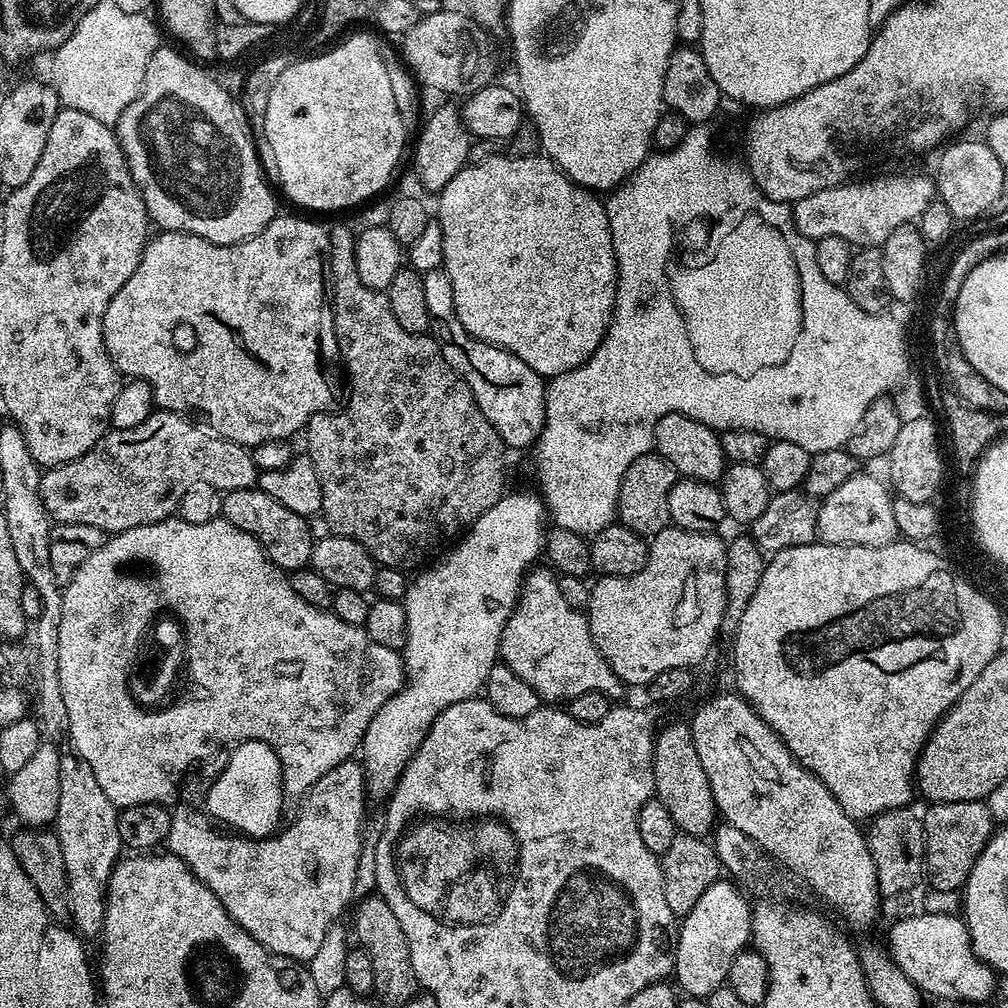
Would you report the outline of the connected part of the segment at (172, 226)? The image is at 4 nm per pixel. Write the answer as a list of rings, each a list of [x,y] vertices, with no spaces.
[[[167,46],[156,49],[156,53],[152,55],[146,66],[143,90],[134,102],[130,102],[130,106],[126,106],[126,110],[122,110],[122,114],[114,126],[114,131],[120,140],[120,149],[124,151],[124,157],[128,163],[128,172],[132,175],[132,180],[136,183],[136,188],[140,191],[140,197],[148,211],[148,219],[155,227],[157,224],[157,229],[170,232],[189,232],[198,238],[209,240],[212,244],[237,244],[243,240],[254,238],[254,234],[258,234],[278,215],[276,200],[272,197],[272,192],[268,189],[270,187],[269,181],[260,168],[256,151],[252,145],[252,137],[248,130],[248,119],[244,116],[239,99],[233,93],[231,96],[206,69],[199,68],[199,66],[204,66],[193,62],[183,51],[180,52],[175,52],[174,49],[167,48]]]

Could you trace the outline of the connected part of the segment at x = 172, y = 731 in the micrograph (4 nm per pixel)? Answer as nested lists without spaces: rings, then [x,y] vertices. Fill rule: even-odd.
[[[169,518],[166,520],[159,520],[153,524],[143,524],[142,526],[134,526],[130,530],[125,532],[118,532],[109,535],[103,546],[99,548],[94,554],[90,554],[90,558],[86,558],[86,562],[82,562],[82,566],[78,566],[78,570],[72,575],[71,580],[67,584],[63,585],[63,600],[61,602],[61,624],[58,626],[58,670],[60,671],[61,680],[61,692],[62,698],[65,699],[66,714],[69,718],[69,724],[67,726],[67,735],[71,738],[74,747],[75,755],[79,756],[81,760],[84,760],[88,764],[90,770],[93,771],[94,777],[98,780],[98,784],[102,788],[106,798],[110,800],[117,809],[129,808],[130,806],[138,806],[139,804],[163,804],[169,803],[168,799],[176,792],[176,787],[180,784],[180,775],[183,772],[188,772],[195,766],[199,760],[204,760],[207,756],[215,754],[219,748],[227,749],[229,746],[235,746],[243,740],[257,740],[258,742],[268,743],[276,752],[278,758],[281,760],[281,769],[284,771],[284,794],[285,797],[303,798],[307,795],[308,791],[318,782],[318,778],[322,778],[326,774],[330,774],[330,770],[334,770],[334,766],[338,766],[344,760],[353,759],[357,755],[358,749],[363,745],[364,735],[366,734],[366,726],[370,726],[370,722],[374,718],[374,714],[378,714],[378,710],[390,699],[390,697],[399,692],[404,686],[406,679],[406,673],[404,671],[404,662],[401,653],[394,648],[387,648],[386,646],[378,646],[378,642],[371,640],[363,630],[363,627],[351,624],[350,622],[342,622],[342,618],[338,618],[332,611],[326,608],[319,608],[318,606],[310,606],[306,602],[302,602],[302,598],[298,598],[298,594],[294,594],[294,586],[290,586],[288,576],[283,568],[280,568],[273,560],[271,560],[266,553],[262,550],[262,546],[254,539],[250,534],[246,534],[242,530],[238,530],[238,526],[234,526],[228,520],[223,518],[217,518],[212,521],[204,522],[201,525],[195,525],[191,522],[186,522],[179,518]],[[149,559],[155,567],[157,567],[157,581],[152,581],[152,584],[144,584],[144,580],[130,580],[128,576],[119,577],[120,564],[128,564],[128,560],[145,560]],[[156,592],[160,592],[160,596],[164,596],[164,600],[168,601],[168,604],[176,604],[176,608],[180,608],[180,616],[184,616],[184,620],[188,620],[188,640],[192,640],[192,680],[196,680],[196,688],[192,688],[192,700],[184,700],[184,704],[180,704],[180,708],[172,708],[172,712],[167,712],[166,715],[162,715],[157,712],[145,712],[136,705],[135,700],[131,694],[128,693],[130,689],[130,669],[127,656],[112,656],[112,636],[133,636],[134,635],[134,622],[137,615],[147,615],[152,612],[152,609],[156,608]]]

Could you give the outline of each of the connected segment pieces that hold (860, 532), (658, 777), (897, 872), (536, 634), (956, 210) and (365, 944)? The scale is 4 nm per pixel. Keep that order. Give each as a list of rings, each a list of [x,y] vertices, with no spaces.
[[[858,474],[850,482],[842,482],[834,494],[823,497],[816,513],[816,535],[825,544],[890,544],[897,539],[892,500],[887,487],[883,488],[872,476]]]
[[[687,723],[668,724],[657,731],[652,765],[655,795],[665,804],[677,829],[685,836],[707,837],[717,823],[718,813],[710,790],[710,778],[706,778],[706,770],[702,770],[702,761],[692,745],[692,730]]]
[[[911,807],[895,808],[875,817],[867,829],[866,839],[872,850],[876,877],[881,893],[885,897],[900,896],[908,892],[925,875],[924,862],[924,821],[919,815],[912,813]]]
[[[547,567],[539,568],[529,571],[522,581],[522,591],[516,602],[516,608],[502,630],[499,659],[506,666],[510,666],[510,670],[514,670],[514,674],[518,674],[518,678],[522,678],[526,686],[533,688],[544,702],[560,702],[556,700],[567,702],[578,698],[578,694],[601,690],[609,698],[622,695],[626,691],[625,685],[614,674],[614,670],[598,650],[590,634],[587,615],[566,602],[560,589],[559,579]]]
[[[983,139],[959,140],[952,142],[957,144],[949,143],[939,153],[940,161],[936,164],[936,172],[934,171],[938,198],[950,209],[953,221],[956,222],[972,220],[975,216],[990,211],[1004,192],[1006,173],[1004,164],[998,160],[997,155]]]
[[[371,894],[356,908],[356,936],[359,947],[365,948],[370,954],[370,962],[374,962],[374,989],[375,995],[380,995],[388,1004],[407,1005],[408,1001],[417,995],[418,985],[414,966],[410,966],[410,946],[406,942],[406,934],[402,934],[402,925],[398,922],[398,917],[394,915],[394,910],[379,894]]]

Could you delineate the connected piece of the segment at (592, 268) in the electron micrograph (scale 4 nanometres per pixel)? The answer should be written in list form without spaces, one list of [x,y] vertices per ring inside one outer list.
[[[503,154],[504,156],[489,155],[487,158],[469,163],[458,174],[454,174],[454,178],[450,178],[450,182],[444,189],[438,193],[440,205],[434,208],[435,219],[439,220],[442,226],[442,246],[444,247],[444,273],[450,278],[450,290],[454,294],[454,310],[458,322],[462,322],[462,326],[466,326],[466,330],[474,338],[478,338],[487,344],[493,344],[495,348],[506,350],[510,354],[514,354],[518,358],[522,358],[522,362],[526,362],[526,366],[530,366],[530,370],[534,370],[540,376],[551,378],[553,376],[561,376],[567,372],[572,372],[575,368],[583,366],[587,360],[594,354],[594,350],[598,350],[598,346],[602,342],[602,338],[607,334],[609,326],[612,325],[612,310],[616,307],[616,251],[614,250],[614,242],[612,241],[612,231],[610,230],[610,222],[608,221],[608,210],[605,201],[601,199],[597,193],[581,188],[579,184],[575,184],[567,174],[557,166],[555,162],[549,160],[543,154],[535,156],[513,156],[511,154]]]

